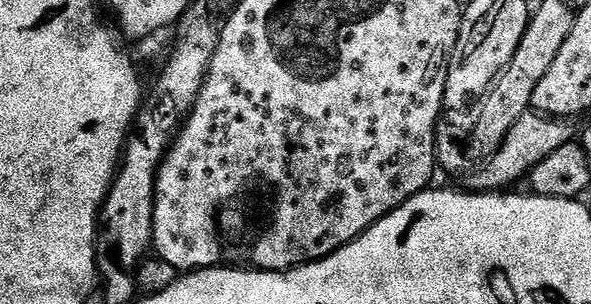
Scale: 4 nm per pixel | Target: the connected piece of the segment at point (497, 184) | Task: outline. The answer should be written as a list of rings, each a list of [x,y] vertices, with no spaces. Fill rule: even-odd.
[[[534,109],[528,110],[505,137],[505,143],[491,156],[484,166],[474,169],[468,175],[468,189],[473,192],[501,192],[513,188],[517,181],[528,179],[530,172],[539,164],[539,160],[547,160],[551,152],[563,148],[563,144],[574,141],[574,123],[568,118],[546,116]]]

